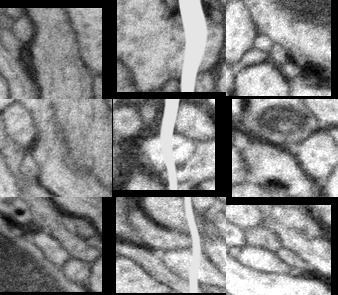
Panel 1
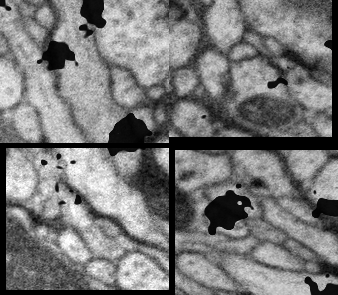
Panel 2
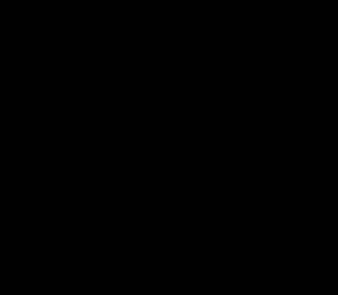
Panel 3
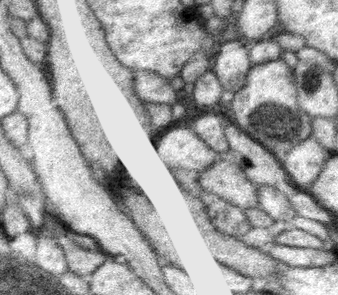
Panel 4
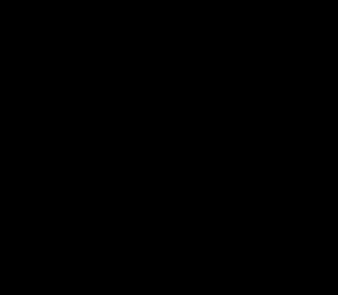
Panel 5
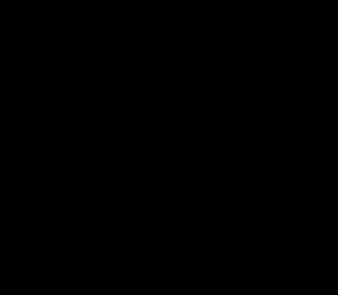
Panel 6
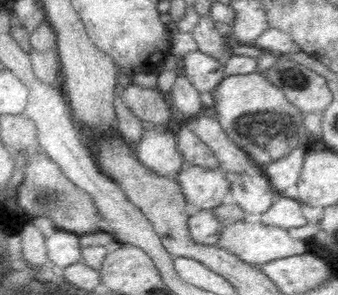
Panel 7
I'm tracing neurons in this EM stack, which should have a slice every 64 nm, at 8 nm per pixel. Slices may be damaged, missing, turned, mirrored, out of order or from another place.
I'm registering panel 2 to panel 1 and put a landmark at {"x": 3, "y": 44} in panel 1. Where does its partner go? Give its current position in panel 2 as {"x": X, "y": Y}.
{"x": 26, "y": 30}

